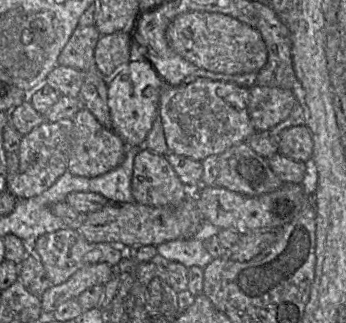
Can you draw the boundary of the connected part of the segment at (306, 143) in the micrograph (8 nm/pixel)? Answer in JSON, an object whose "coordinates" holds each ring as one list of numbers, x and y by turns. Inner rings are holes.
{"coordinates":[[306,125,293,126,283,130,277,137,278,153,298,162,313,159,313,138]]}

